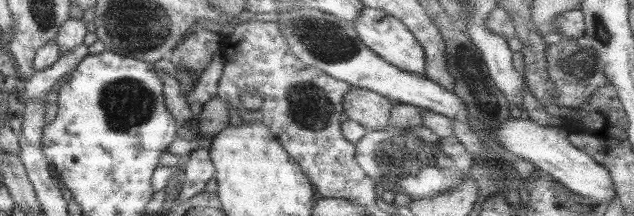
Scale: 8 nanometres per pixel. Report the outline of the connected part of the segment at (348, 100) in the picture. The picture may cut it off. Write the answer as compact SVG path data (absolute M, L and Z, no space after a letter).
M351 85L342 100L342 110L348 119L364 126L367 132L385 130L389 126L393 105L389 98Z

